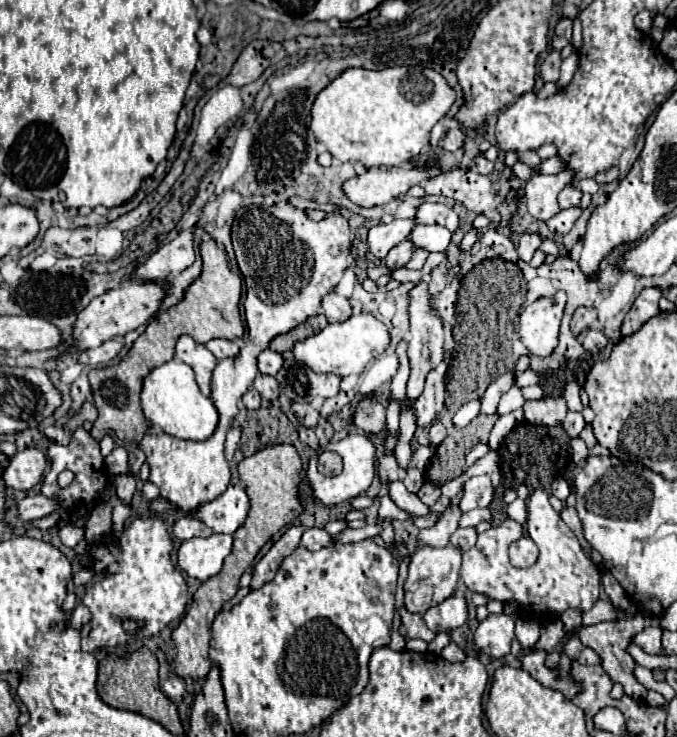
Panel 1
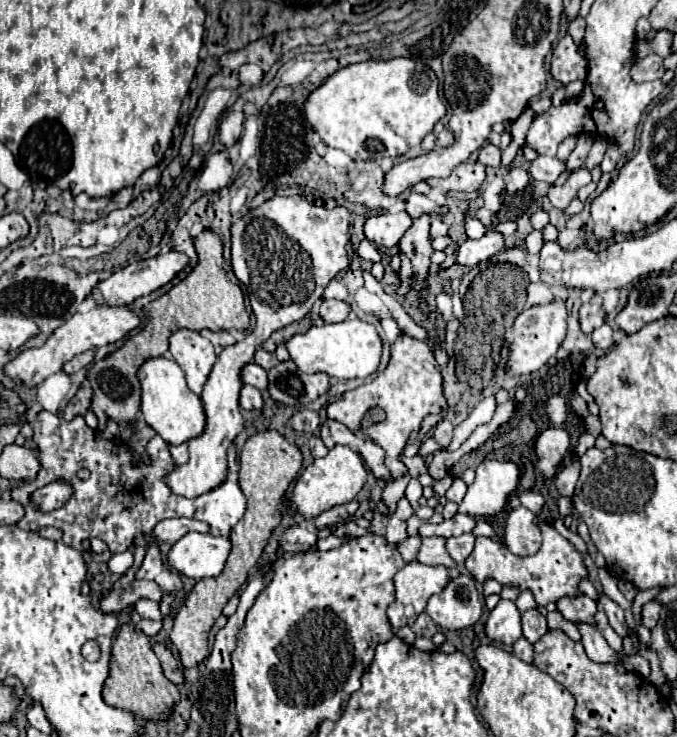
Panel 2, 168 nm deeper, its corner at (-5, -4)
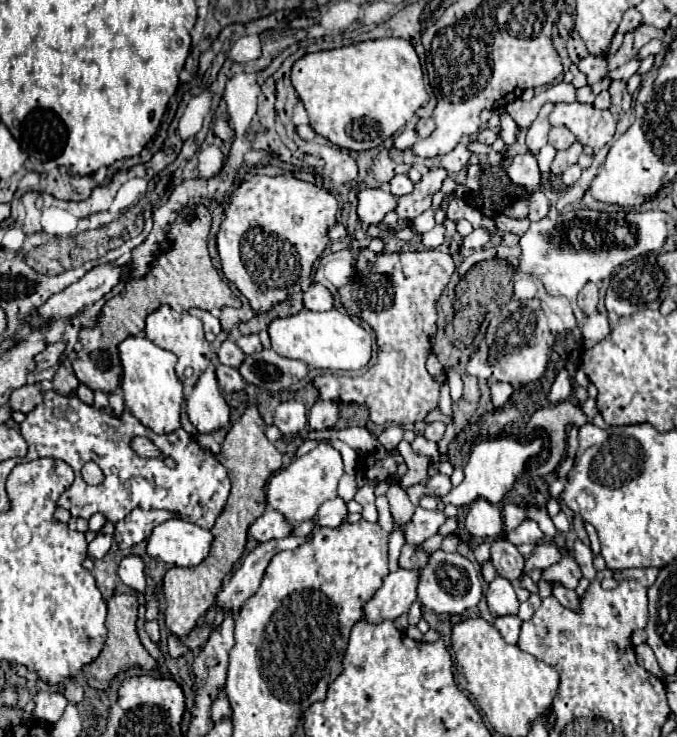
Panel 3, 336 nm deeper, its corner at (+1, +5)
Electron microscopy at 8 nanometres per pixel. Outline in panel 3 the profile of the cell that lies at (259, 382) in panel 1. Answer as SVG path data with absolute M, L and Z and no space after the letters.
M221 339L217 343L217 359L219 359L219 363L229 365L229 367L239 367L243 357L245 357L245 353L241 353L241 349L233 341Z

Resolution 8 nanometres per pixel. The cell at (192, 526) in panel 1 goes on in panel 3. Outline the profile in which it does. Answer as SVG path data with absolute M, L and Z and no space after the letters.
M133 509L125 519L117 521L115 525L115 541L121 549L129 549L135 543L141 543L145 537L149 537L149 533L153 531L153 527L157 527L159 523L167 521L175 517L169 511L143 511L143 509Z

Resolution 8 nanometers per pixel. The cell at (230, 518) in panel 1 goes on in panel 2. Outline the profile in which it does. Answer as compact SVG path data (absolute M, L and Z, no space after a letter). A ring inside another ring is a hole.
M43 410L31 422L31 428L35 432L33 440L39 448L41 470L33 480L21 484L11 492L13 500L21 502L27 512L25 518L17 522L17 526L23 530L53 526L63 532L63 542L67 546L79 548L83 540L97 536L109 546L111 552L125 552L137 536L149 534L155 528L155 524L165 518L187 516L203 520L211 526L213 536L229 536L233 526L245 514L247 506L245 494L241 492L239 484L231 478L225 480L219 488L211 490L209 494L197 496L193 500L175 496L163 484L163 476L175 466L175 462L161 436L149 440L147 452L151 454L153 464L145 466L143 462L139 462L139 458L129 450L129 446L123 440L103 440L101 436L97 438L97 430L91 430L81 416L77 416L71 422L65 422L61 416ZM79 468L87 468L91 472L91 478L77 480L75 472ZM55 480L65 480L73 488L71 502L67 502L59 510L41 512L35 506L35 502L31 502L31 492Z

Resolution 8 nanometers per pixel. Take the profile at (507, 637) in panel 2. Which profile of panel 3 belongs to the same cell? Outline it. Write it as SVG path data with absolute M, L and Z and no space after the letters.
M497 575L489 583L489 589L487 589L485 597L487 597L487 605L489 605L489 609L495 617L515 615L517 609L519 609L519 601L517 601L517 595L515 595L515 589L513 589L511 581L501 577L501 575Z

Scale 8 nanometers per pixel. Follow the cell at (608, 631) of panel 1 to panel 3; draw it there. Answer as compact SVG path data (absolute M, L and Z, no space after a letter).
M565 547L561 549L561 561L551 565L549 571L543 571L543 579L547 583L553 583L553 581L559 581L563 583L565 587L569 589L575 589L577 587L577 581L581 579L581 569L577 565L577 561L571 557L571 551Z

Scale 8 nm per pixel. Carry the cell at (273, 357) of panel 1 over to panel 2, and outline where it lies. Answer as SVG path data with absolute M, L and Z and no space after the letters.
M259 348L257 352L255 352L255 364L259 364L261 368L265 368L265 370L271 370L271 368L275 368L277 364L279 364L279 360L277 360L277 356L275 354L271 354L271 352L267 352L267 350L263 350L263 348Z

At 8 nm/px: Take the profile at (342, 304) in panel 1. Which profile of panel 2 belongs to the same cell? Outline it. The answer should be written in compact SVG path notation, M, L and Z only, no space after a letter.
M323 300L321 302L321 318L327 324L347 320L349 312L351 312L351 306L347 302L341 302L341 300Z

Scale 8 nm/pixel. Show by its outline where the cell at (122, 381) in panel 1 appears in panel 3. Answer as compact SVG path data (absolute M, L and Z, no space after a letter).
M205 205L183 207L177 213L177 219L165 231L169 249L157 253L145 277L131 277L125 283L123 293L109 299L103 305L99 321L95 327L81 327L79 343L81 351L73 361L75 375L87 387L101 389L105 393L113 393L121 383L121 361L117 353L117 345L129 335L141 335L145 329L145 319L159 305L167 303L175 311L187 311L191 307L199 307L205 311L221 309L221 307L241 307L241 299L229 289L229 285L221 279L217 269L211 265L211 257L207 251L207 237L211 229L211 213Z

